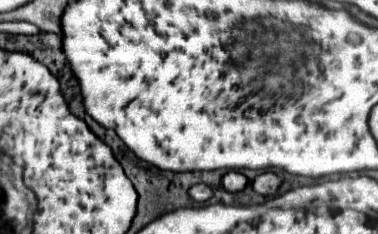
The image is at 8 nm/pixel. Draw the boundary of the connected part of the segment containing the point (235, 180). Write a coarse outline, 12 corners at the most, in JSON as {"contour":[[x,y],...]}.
{"contour":[[226,172],[222,186],[238,192],[246,186],[246,176]]}

